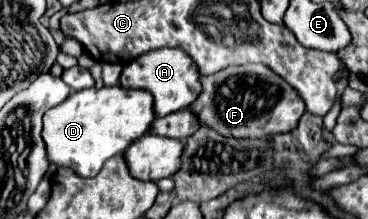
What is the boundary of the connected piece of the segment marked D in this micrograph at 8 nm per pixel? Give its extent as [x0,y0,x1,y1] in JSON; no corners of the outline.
[42,86,154,178]

